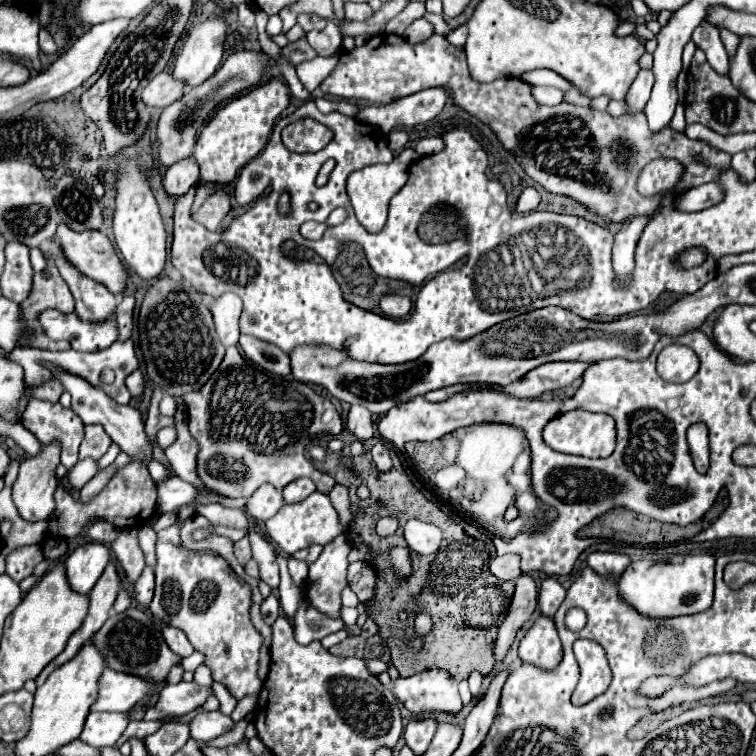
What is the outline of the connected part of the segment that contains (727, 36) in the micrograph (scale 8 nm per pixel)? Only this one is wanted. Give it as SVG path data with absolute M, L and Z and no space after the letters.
M720 31L720 37L722 37L722 43L726 45L728 55L734 57L734 51L736 51L738 45L740 45L740 37L734 35L734 33L730 33L730 31Z

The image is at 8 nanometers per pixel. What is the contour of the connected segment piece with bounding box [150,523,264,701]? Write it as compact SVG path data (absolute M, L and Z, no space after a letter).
M174 523L172 527L158 533L156 541L156 555L158 563L154 567L156 571L156 593L150 603L150 613L154 619L176 627L186 633L188 641L194 645L196 651L204 655L204 665L210 667L214 681L222 683L232 697L238 701L246 695L258 695L262 681L258 677L258 657L260 647L264 643L262 635L254 629L250 623L250 587L244 583L232 567L216 553L196 553L180 547L180 527Z

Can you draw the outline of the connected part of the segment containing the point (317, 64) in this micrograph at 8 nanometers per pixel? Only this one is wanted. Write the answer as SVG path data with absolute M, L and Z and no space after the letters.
M338 49L332 57L316 57L312 61L304 61L296 67L296 73L298 73L298 79L302 81L302 85L308 89L308 91L314 91L322 81L324 77L328 77L332 73L332 67L336 67L340 55L344 51Z

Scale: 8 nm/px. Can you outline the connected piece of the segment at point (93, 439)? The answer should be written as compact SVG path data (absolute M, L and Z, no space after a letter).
M86 425L84 427L84 439L80 445L80 459L92 457L92 459L100 459L106 449L110 447L112 439L108 437L108 433L104 433L104 427L100 425Z

